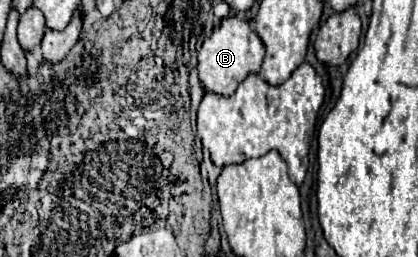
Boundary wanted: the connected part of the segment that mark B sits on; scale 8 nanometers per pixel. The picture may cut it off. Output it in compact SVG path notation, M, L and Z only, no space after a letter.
M231 16L221 22L221 26L203 42L199 50L199 82L205 92L231 96L249 74L259 74L263 56L265 46L261 38L251 30L249 22Z

